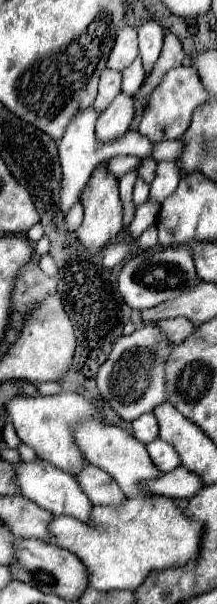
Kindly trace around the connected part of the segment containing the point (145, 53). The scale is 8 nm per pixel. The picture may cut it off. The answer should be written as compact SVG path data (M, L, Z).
M147 20L139 26L139 52L143 58L145 76L151 74L161 50L163 50L163 28L155 20Z

